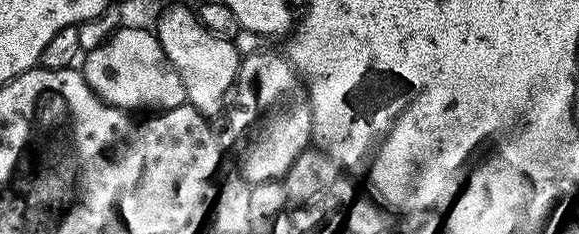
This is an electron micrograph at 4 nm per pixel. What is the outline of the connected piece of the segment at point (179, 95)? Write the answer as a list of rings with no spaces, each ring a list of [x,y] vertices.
[[[118,29],[107,41],[102,41],[90,54],[85,54],[80,65],[82,78],[88,87],[102,101],[114,105],[118,109],[135,111],[134,109],[150,109],[146,111],[165,111],[187,104],[184,83],[180,83],[180,75],[176,75],[176,67],[168,63],[168,55],[164,55],[164,47],[160,47],[157,36],[146,29]]]

